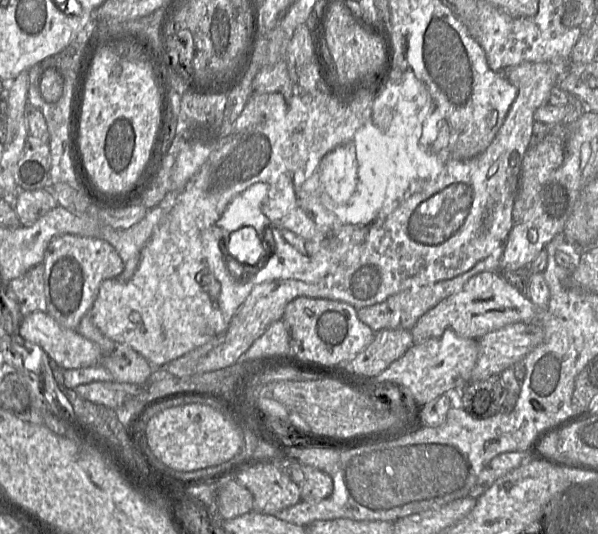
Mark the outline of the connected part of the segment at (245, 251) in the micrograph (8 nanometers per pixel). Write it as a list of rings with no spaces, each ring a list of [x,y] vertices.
[[[243,227],[231,232],[227,241],[227,252],[241,263],[258,263],[262,245],[256,231],[251,227]]]

